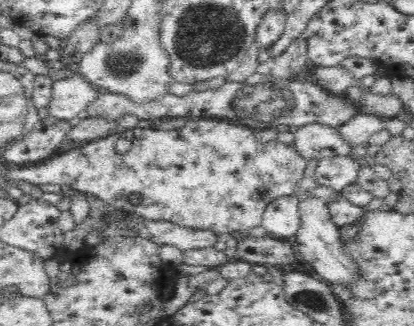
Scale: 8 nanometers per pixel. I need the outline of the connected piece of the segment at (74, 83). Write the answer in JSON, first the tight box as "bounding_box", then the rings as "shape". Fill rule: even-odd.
{"bounding_box":[47,75,98,121],"shape":[[[80,75],[53,82],[51,103],[47,107],[49,116],[63,121],[79,119],[98,91]]]}

